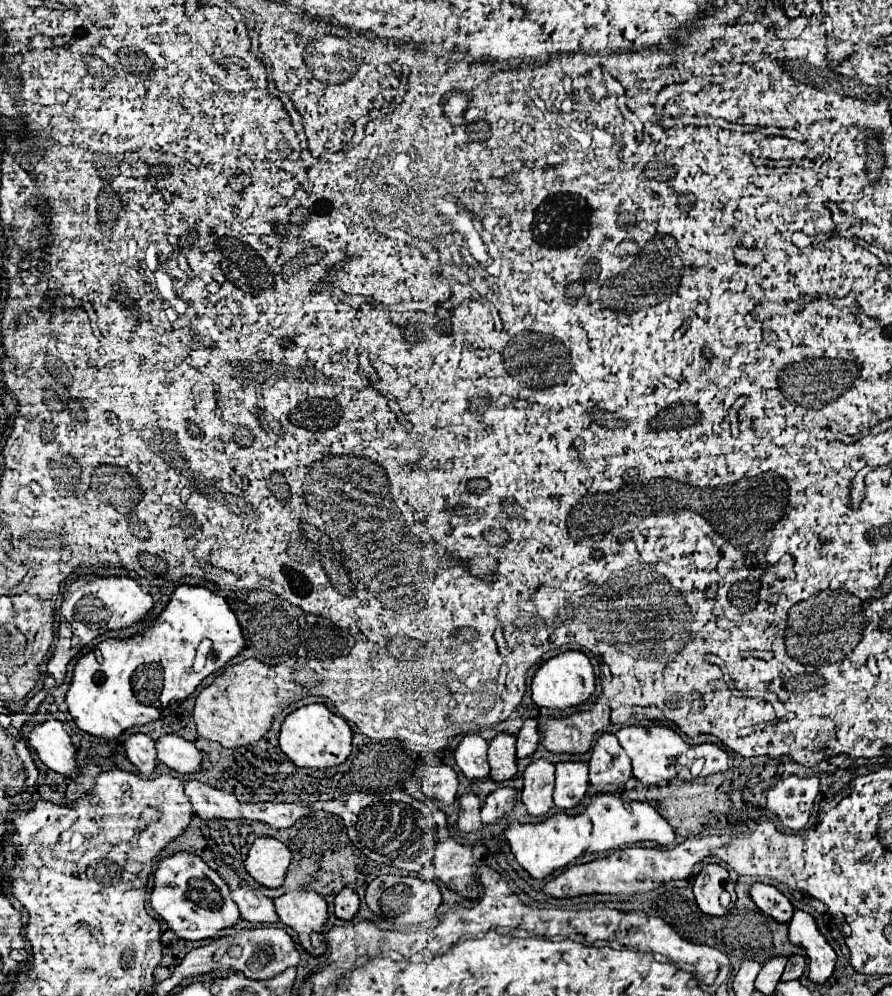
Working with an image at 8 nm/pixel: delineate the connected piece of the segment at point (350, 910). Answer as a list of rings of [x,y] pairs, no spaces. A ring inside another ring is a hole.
[[[342,888],[334,898],[334,914],[342,920],[354,918],[360,904],[360,896],[352,888]]]

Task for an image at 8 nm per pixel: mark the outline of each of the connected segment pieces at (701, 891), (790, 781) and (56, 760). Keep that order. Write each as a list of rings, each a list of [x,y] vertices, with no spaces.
[[[704,864],[700,874],[694,878],[692,890],[696,896],[698,908],[710,916],[726,914],[726,908],[720,904],[720,892],[722,890],[730,892],[732,898],[736,898],[730,874],[720,864]]]
[[[792,774],[788,778],[780,778],[768,790],[766,808],[776,814],[784,826],[800,832],[806,828],[806,822],[810,818],[818,794],[818,784],[818,776],[800,778]]]
[[[46,714],[46,720],[36,724],[28,734],[30,748],[38,754],[38,758],[54,772],[64,776],[76,776],[76,754],[70,742],[68,732],[62,722],[54,718],[54,714]]]

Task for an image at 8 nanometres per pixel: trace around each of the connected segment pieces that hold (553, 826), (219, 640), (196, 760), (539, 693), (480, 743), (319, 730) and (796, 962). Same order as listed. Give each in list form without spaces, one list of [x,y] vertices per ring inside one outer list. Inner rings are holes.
[[[596,794],[590,798],[590,804],[582,814],[570,816],[558,812],[542,822],[534,824],[520,824],[512,822],[504,830],[510,848],[524,870],[536,880],[552,874],[552,870],[564,868],[574,858],[582,856],[584,852],[608,852],[616,848],[624,848],[636,842],[652,840],[658,846],[668,846],[676,840],[672,826],[656,812],[656,808],[648,802],[630,802],[612,796],[612,794]]]
[[[180,584],[170,594],[170,600],[164,606],[164,610],[152,620],[152,626],[148,626],[140,634],[134,634],[132,638],[106,638],[94,650],[80,656],[80,660],[74,666],[72,682],[66,694],[68,712],[80,730],[100,738],[118,738],[126,728],[146,724],[160,716],[170,714],[172,700],[178,702],[188,698],[208,674],[220,670],[242,648],[244,648],[242,630],[226,600],[204,586]],[[202,640],[210,640],[212,646],[206,654],[206,664],[194,666],[196,652]]]
[[[164,734],[156,740],[156,752],[158,760],[164,762],[168,768],[180,772],[180,774],[192,774],[200,768],[200,752],[196,746],[188,740],[184,740],[178,734]]]
[[[566,650],[558,656],[552,656],[550,660],[542,662],[540,668],[534,672],[532,678],[532,700],[538,706],[548,706],[548,708],[570,708],[586,702],[590,694],[594,692],[594,672],[588,656],[578,650]]]
[[[464,734],[454,750],[454,760],[466,778],[486,778],[488,776],[488,742],[480,734]]]
[[[308,704],[290,712],[280,726],[282,752],[302,768],[328,768],[342,764],[352,750],[352,730],[340,716],[332,714],[326,704]]]
[[[790,956],[788,958],[788,964],[786,964],[786,968],[784,968],[784,974],[782,974],[782,980],[798,980],[800,976],[802,976],[802,972],[804,972],[804,958],[802,956]]]

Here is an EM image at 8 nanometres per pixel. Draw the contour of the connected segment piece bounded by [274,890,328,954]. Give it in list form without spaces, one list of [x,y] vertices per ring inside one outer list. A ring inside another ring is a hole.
[[[294,890],[274,898],[274,904],[276,904],[276,914],[280,922],[296,930],[300,944],[310,954],[316,954],[316,948],[310,944],[310,932],[322,930],[328,918],[326,900],[314,890]]]

